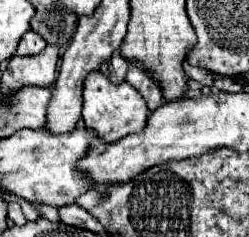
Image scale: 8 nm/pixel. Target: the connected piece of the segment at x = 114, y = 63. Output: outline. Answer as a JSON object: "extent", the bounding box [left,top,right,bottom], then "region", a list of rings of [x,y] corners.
{"extent":[101,51,129,83],"region":[[[115,51],[113,57],[101,65],[101,71],[109,77],[112,83],[121,83],[125,73],[127,73],[127,65],[129,63],[119,55],[119,51]]]}

